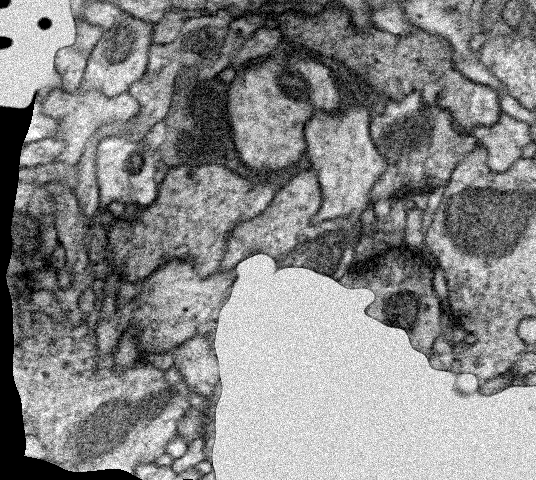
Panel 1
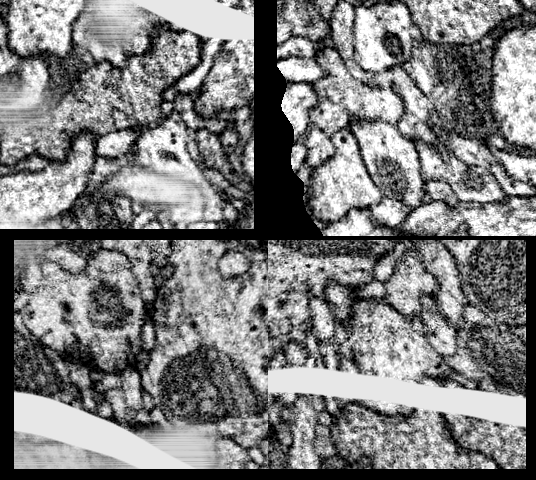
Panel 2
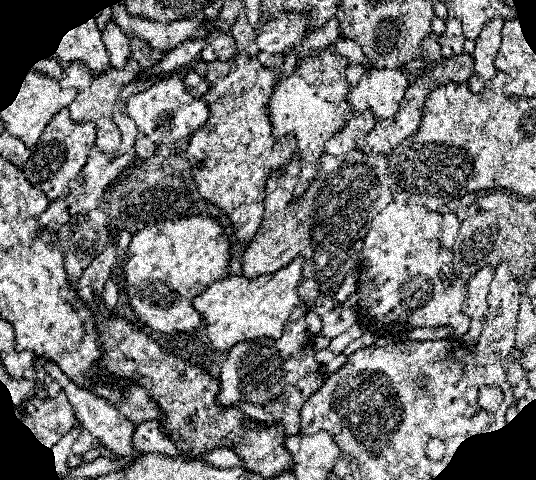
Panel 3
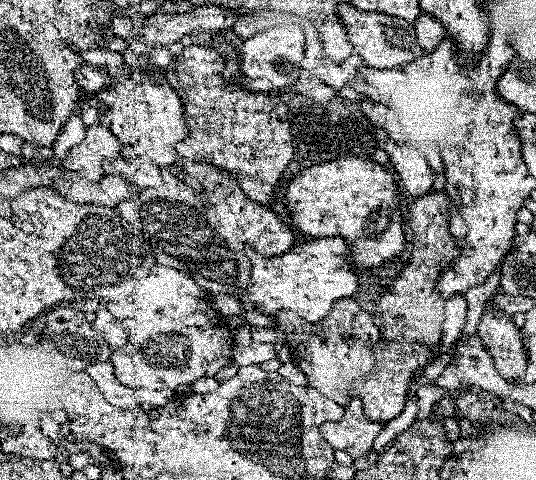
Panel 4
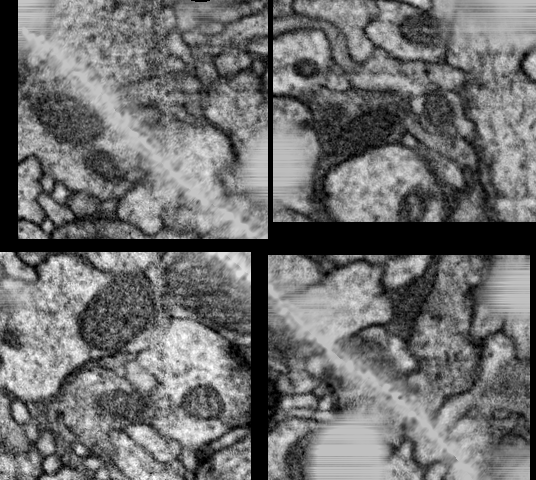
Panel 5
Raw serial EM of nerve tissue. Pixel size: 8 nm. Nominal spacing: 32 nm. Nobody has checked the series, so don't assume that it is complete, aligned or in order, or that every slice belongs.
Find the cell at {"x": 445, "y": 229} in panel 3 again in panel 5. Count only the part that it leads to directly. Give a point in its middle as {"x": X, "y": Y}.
{"x": 144, "y": 380}

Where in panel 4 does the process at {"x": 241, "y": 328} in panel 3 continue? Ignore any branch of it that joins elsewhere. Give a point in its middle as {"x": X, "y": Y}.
{"x": 308, "y": 280}

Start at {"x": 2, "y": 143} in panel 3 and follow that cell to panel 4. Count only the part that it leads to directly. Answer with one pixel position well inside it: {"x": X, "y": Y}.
{"x": 429, "y": 32}

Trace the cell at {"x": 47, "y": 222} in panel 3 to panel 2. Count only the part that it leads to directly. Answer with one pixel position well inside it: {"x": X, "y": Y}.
{"x": 435, "y": 191}

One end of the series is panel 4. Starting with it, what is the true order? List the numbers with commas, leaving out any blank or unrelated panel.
4, 2, 1, 5, 3

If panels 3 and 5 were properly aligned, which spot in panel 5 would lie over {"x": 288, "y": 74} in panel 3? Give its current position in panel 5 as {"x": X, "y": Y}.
{"x": 193, "y": 125}

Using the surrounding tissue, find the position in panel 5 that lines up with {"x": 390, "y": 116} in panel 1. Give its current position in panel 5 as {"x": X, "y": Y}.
{"x": 386, "y": 344}

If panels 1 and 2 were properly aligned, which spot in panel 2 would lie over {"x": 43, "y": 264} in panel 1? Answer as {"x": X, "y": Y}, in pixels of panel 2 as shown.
{"x": 268, "y": 433}

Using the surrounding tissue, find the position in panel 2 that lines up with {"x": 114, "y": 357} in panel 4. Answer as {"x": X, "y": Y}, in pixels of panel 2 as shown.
{"x": 97, "y": 253}

